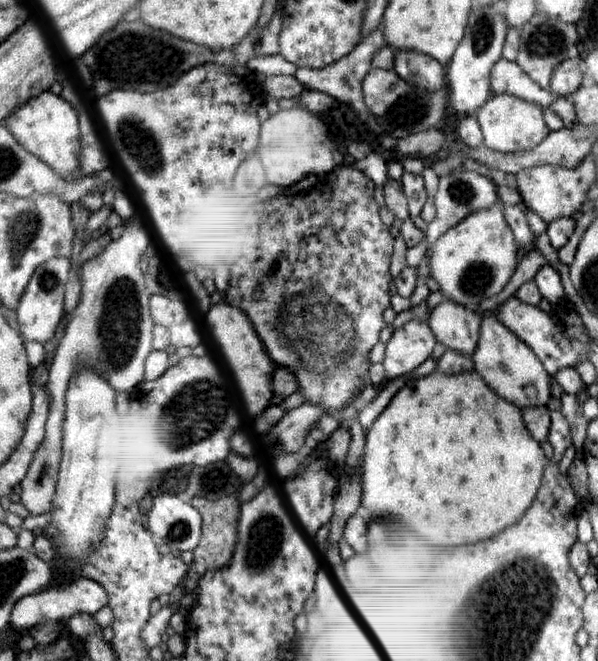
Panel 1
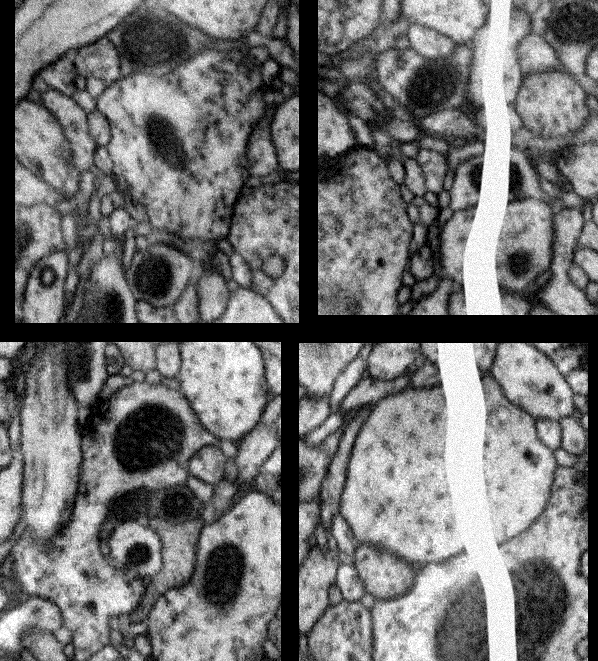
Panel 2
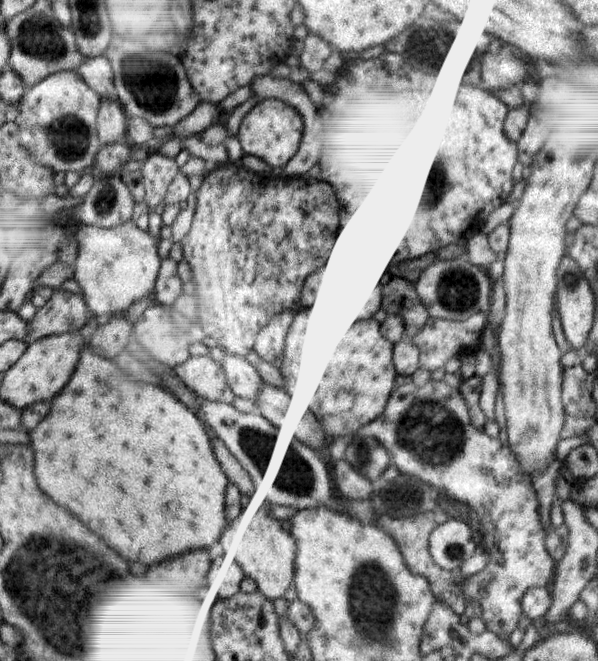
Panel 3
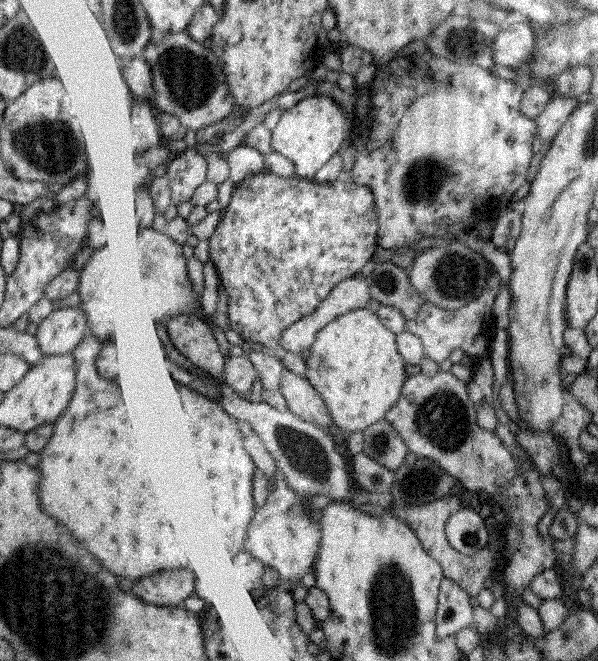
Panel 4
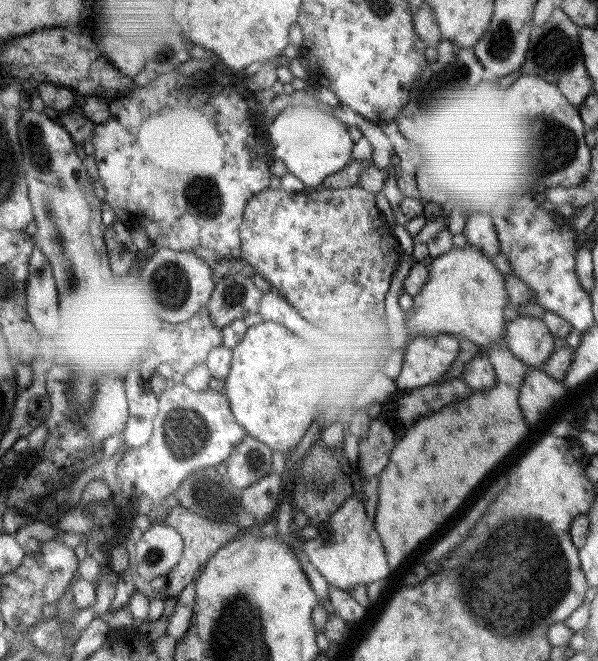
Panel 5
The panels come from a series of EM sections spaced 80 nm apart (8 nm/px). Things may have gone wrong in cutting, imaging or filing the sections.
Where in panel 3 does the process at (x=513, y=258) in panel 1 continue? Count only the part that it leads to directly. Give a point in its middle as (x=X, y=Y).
(x=118, y=266)

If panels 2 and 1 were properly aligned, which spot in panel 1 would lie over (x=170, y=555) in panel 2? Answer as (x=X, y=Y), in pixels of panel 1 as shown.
(x=209, y=533)

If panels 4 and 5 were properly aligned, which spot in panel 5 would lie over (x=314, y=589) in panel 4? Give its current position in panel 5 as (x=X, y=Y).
(x=322, y=611)

